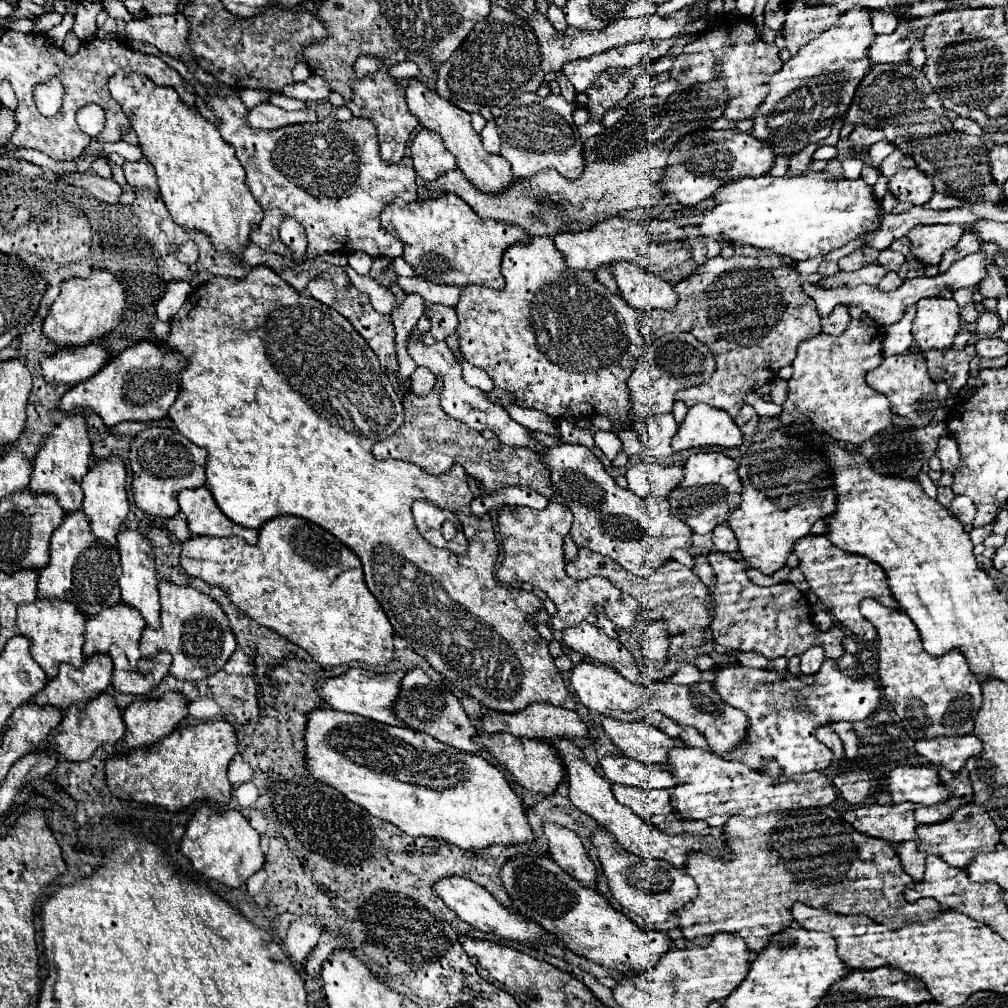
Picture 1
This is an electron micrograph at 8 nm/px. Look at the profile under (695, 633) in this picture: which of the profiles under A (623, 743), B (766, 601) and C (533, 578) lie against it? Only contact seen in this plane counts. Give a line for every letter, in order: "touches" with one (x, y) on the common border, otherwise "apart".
A: apart
B: touches (711, 606)
C: touches (607, 579)

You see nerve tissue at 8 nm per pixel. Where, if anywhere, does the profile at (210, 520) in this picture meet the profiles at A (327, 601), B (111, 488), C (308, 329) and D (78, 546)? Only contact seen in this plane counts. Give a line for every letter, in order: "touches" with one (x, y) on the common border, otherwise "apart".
A: touches (231, 536)
B: apart
C: touches (224, 513)
D: apart

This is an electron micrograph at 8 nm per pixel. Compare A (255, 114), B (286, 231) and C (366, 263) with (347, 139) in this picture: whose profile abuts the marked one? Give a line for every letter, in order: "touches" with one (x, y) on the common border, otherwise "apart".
A: touches (273, 129)
B: touches (285, 243)
C: touches (361, 251)

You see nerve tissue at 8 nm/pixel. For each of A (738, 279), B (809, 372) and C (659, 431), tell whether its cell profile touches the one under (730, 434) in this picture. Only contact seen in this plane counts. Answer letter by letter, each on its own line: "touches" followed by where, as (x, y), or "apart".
A: touches (714, 407)
B: apart
C: touches (672, 437)

